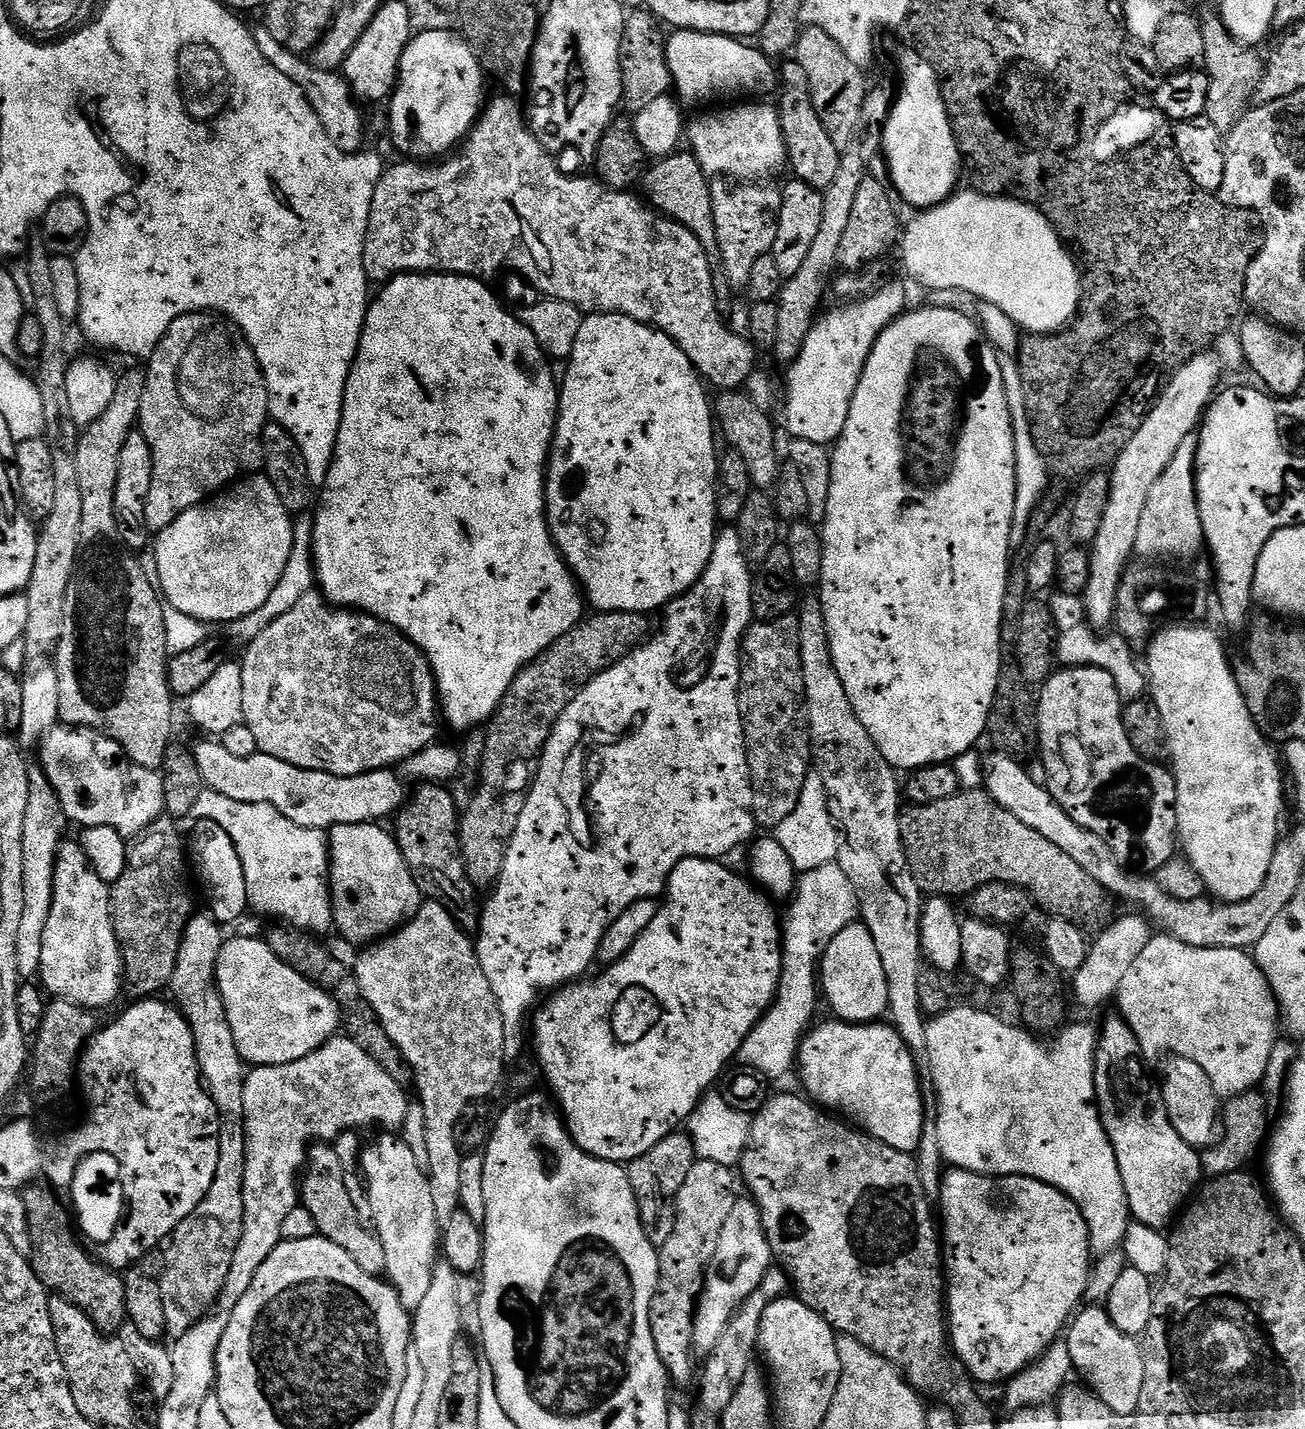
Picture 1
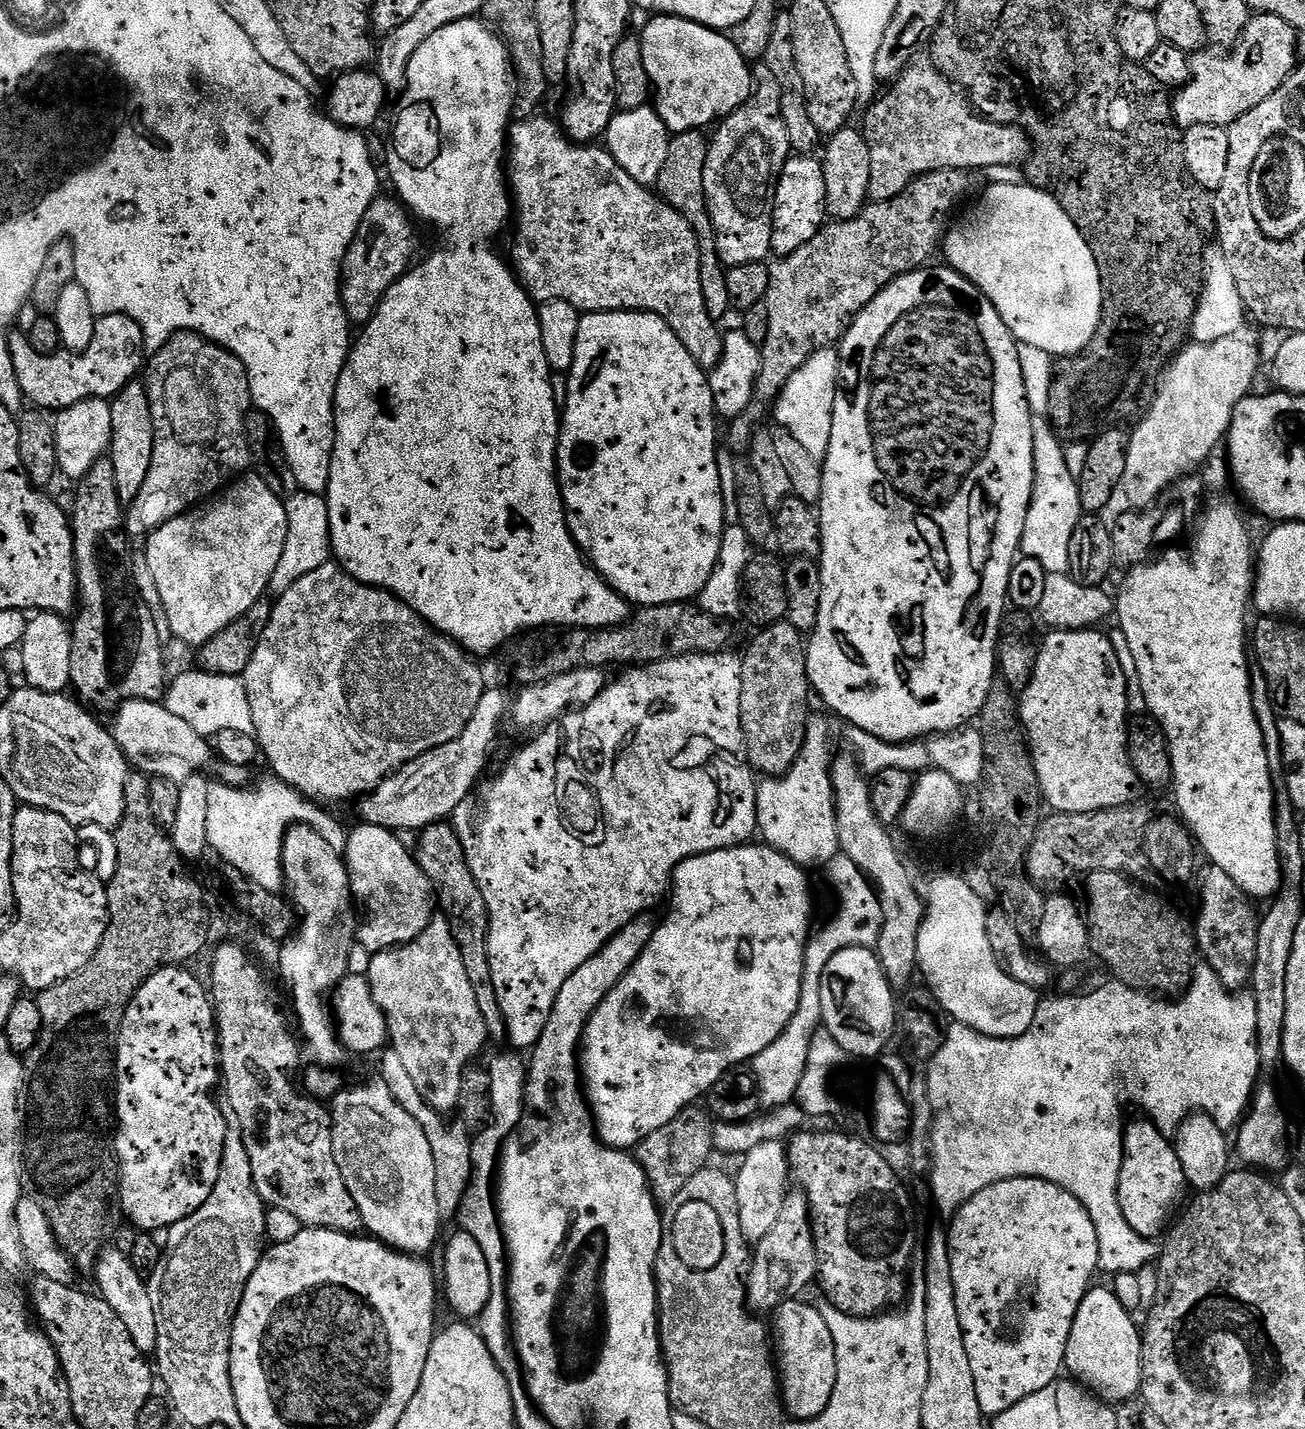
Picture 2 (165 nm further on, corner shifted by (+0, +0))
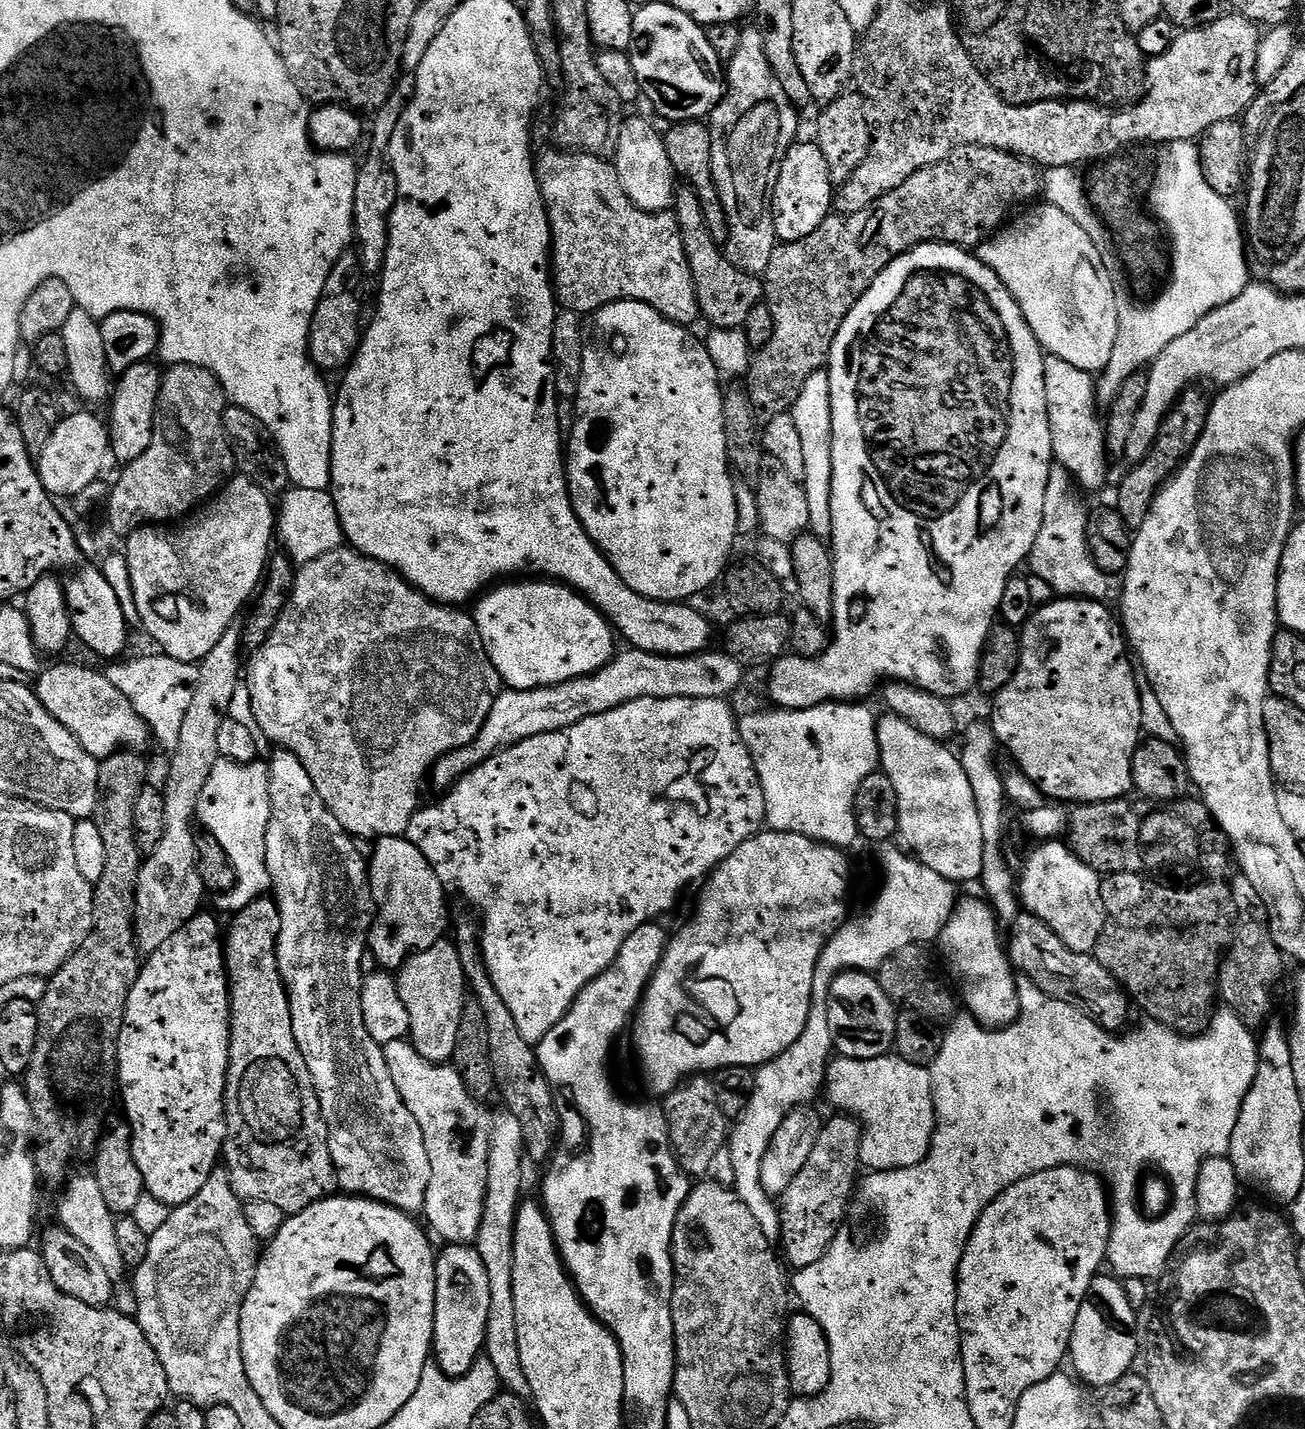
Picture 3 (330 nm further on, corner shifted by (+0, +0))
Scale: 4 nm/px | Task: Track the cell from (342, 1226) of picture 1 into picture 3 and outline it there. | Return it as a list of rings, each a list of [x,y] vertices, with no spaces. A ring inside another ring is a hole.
[[[261,898],[250,902],[241,912],[231,917],[232,929],[227,929],[224,945],[224,964],[228,968],[228,982],[232,997],[232,1045],[228,1055],[228,1087],[224,1089],[224,1111],[226,1113],[226,1135],[224,1138],[224,1151],[222,1164],[230,1178],[230,1186],[234,1194],[242,1202],[253,1200],[254,1202],[271,1202],[278,1206],[285,1214],[301,1212],[319,1200],[327,1200],[337,1191],[336,1167],[330,1158],[330,1146],[328,1145],[328,1127],[324,1121],[324,1115],[318,1102],[318,1094],[314,1082],[310,1078],[310,1070],[306,1066],[306,1058],[302,1058],[302,1050],[298,1050],[298,1042],[294,1038],[294,1026],[291,1024],[290,1002],[288,991],[284,985],[284,979],[278,966],[276,957],[276,943],[280,933],[280,905],[272,898]]]

